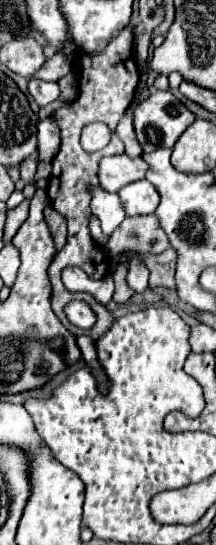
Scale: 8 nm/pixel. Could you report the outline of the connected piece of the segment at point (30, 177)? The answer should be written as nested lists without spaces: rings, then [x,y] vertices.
[[[28,158],[26,162],[22,162],[22,166],[20,166],[20,178],[24,180],[24,184],[32,184],[34,182],[36,164],[38,164],[38,160],[34,160],[34,158]]]

